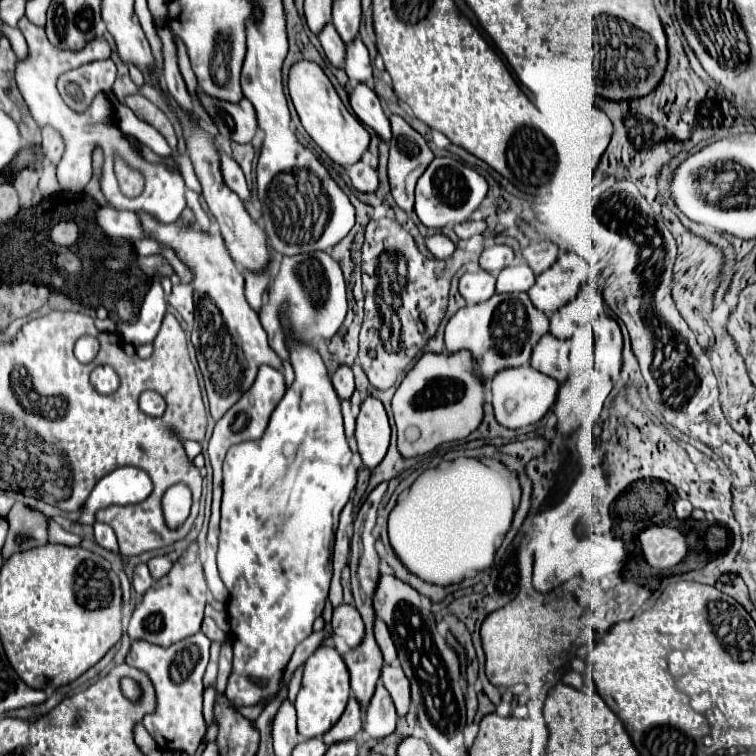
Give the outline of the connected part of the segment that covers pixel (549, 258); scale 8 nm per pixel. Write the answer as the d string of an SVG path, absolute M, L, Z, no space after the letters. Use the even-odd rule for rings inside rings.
M548 240L530 242L530 246L524 248L524 258L526 258L528 266L532 266L532 270L536 270L536 274L542 274L556 262L558 252L560 252L558 246Z

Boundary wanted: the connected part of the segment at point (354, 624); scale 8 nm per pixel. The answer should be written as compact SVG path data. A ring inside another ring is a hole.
M340 604L334 608L332 614L332 632L336 636L342 636L350 648L358 646L358 642L364 636L364 622L360 618L360 612L352 604Z

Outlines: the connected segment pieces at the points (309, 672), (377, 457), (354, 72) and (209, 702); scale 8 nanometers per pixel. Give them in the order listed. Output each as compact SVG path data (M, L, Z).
M318 648L304 666L302 688L296 696L296 712L298 712L298 734L308 740L316 736L324 736L342 716L346 702L350 696L350 676L342 656L336 648Z
M368 396L362 402L360 414L356 418L356 442L364 466L370 470L376 468L386 456L390 444L390 424L378 398Z
M360 38L356 42L350 42L346 46L346 64L344 72L348 74L350 80L362 82L362 84L372 84L372 64L366 46L362 44Z
M212 684L212 686L208 686L208 688L206 688L206 690L204 691L203 715L208 727L213 720L213 707L214 707L216 694L217 690L214 684Z

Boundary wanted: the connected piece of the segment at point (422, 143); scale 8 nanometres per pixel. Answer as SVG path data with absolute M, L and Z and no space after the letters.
M390 116L392 124L392 142L390 142L390 160L388 160L388 180L390 180L390 190L396 200L396 204L406 212L414 212L414 188L418 178L424 174L428 164L434 160L434 152L430 150L428 142L400 116Z

